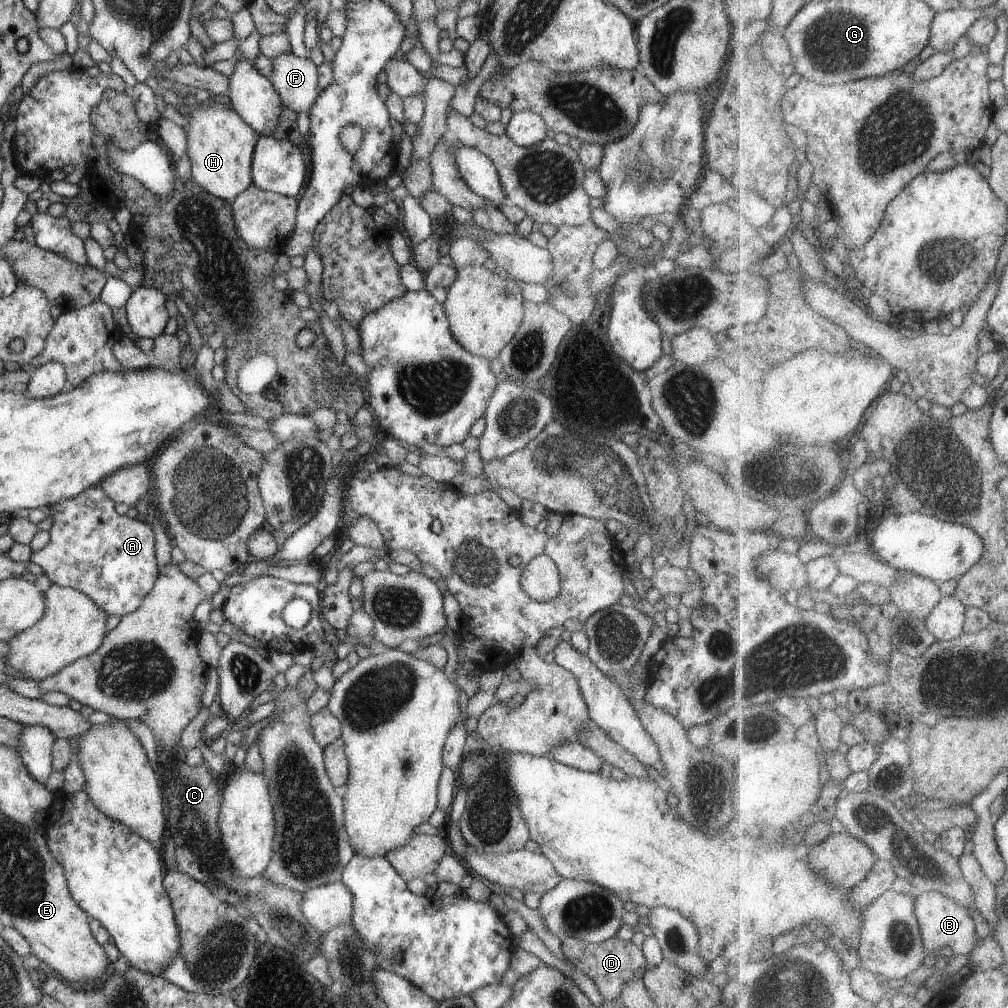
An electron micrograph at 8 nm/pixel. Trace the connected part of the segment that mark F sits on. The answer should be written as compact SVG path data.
M284 53L272 59L272 72L267 76L286 108L308 112L322 92L318 90L316 65L307 57Z

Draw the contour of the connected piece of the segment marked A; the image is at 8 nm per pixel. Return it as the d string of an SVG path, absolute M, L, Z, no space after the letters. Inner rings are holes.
M98 484L88 487L75 497L59 500L50 505L49 516L52 527L49 529L50 540L44 548L32 552L29 562L38 564L50 578L53 585L70 587L89 596L107 616L126 616L134 612L144 597L152 590L160 572L155 555L155 534L151 524L120 515L114 509L115 502L108 498Z

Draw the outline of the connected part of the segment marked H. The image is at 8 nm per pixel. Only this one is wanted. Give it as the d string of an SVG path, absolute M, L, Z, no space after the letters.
M214 98L194 105L187 118L190 119L189 123L183 129L187 134L187 153L193 179L208 194L233 201L239 192L252 185L251 160L259 134L232 107L219 103Z

